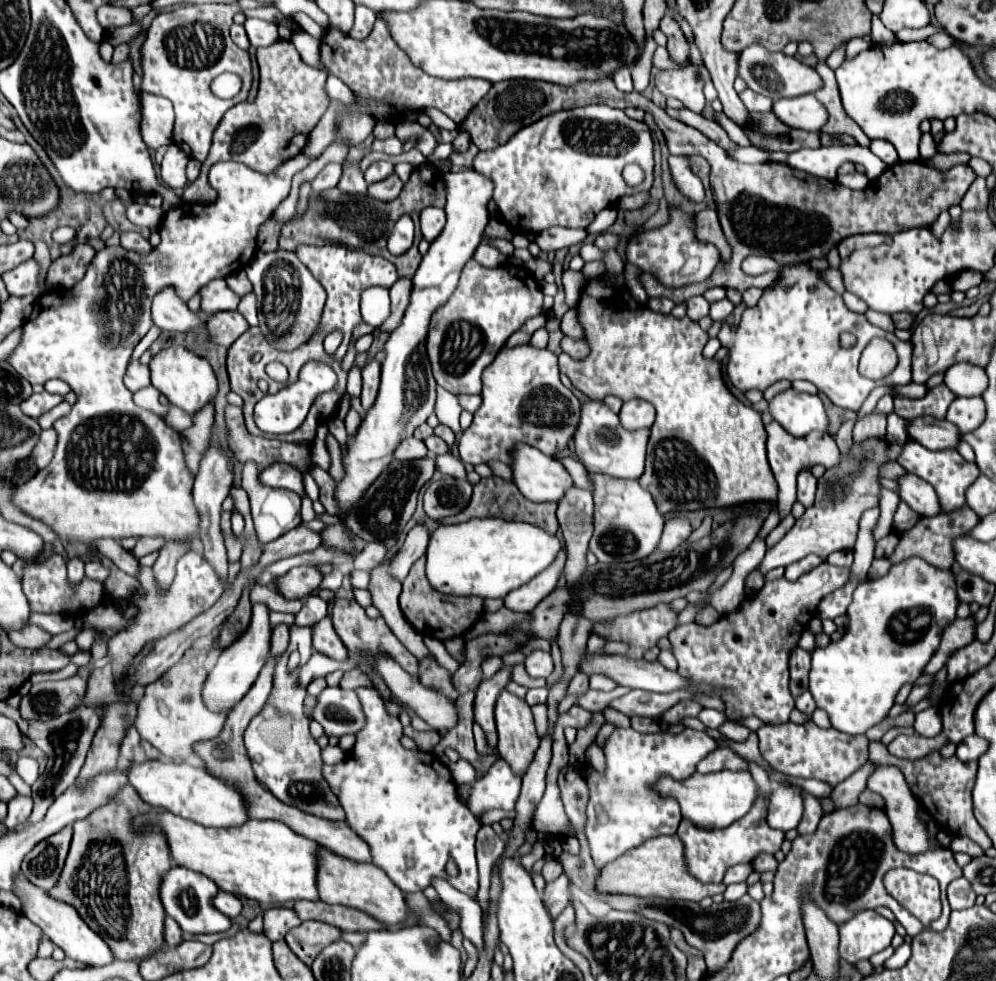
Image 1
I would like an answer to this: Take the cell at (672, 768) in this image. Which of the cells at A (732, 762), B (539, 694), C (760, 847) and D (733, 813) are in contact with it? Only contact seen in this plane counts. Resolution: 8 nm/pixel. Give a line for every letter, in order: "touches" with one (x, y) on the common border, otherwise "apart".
A: touches (705, 756)
B: apart
C: touches (678, 826)
D: touches (671, 797)

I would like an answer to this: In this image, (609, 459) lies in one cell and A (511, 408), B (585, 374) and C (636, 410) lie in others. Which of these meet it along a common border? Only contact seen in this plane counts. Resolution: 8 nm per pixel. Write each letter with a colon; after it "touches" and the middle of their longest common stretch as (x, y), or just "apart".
A: touches (578, 420)
B: touches (646, 453)
C: touches (627, 428)

